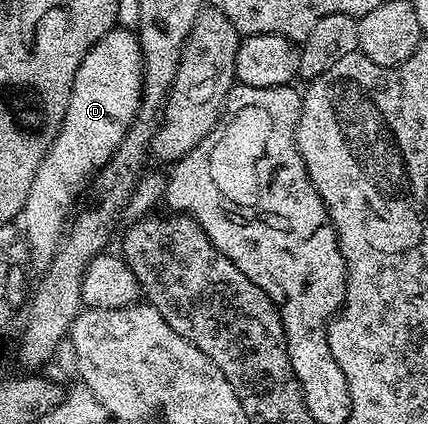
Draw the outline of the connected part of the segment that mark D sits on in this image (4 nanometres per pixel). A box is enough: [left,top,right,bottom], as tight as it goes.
[19,27,143,271]

